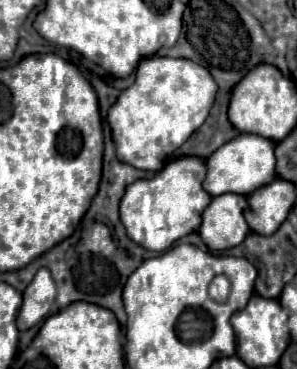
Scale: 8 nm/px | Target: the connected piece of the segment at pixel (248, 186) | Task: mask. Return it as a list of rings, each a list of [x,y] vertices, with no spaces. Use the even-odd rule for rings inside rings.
[[[239,134],[233,140],[225,142],[221,148],[217,148],[207,158],[207,178],[203,182],[203,188],[211,196],[235,192],[235,194],[251,194],[251,190],[257,190],[259,186],[271,182],[275,178],[275,144],[267,138],[259,138],[257,134]]]

